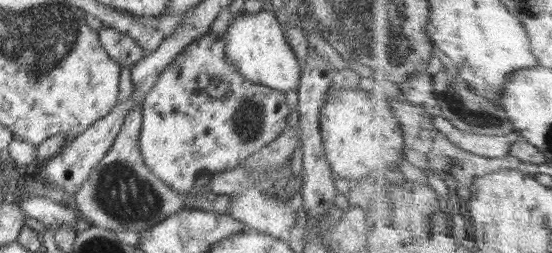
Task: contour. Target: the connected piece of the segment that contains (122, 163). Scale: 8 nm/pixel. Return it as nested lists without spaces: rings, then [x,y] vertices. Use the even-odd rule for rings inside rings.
[[[138,100],[132,110],[127,113],[111,148],[74,194],[72,202],[77,213],[95,227],[115,232],[125,232],[128,229],[143,232],[155,223],[189,206],[209,213],[214,212],[216,215],[228,212],[230,195],[215,194],[213,191],[202,195],[184,195],[172,189],[147,168],[141,154],[139,140],[142,126],[142,102],[143,100]]]

